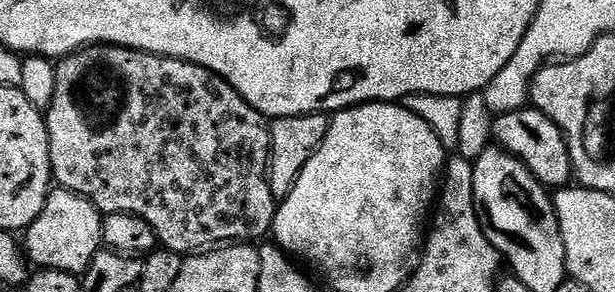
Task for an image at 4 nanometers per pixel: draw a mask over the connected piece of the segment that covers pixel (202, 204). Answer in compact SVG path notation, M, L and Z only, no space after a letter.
M123 46L84 48L68 54L55 67L57 88L53 88L53 100L46 107L45 117L49 144L51 145L51 173L62 189L80 194L99 210L100 214L132 214L148 222L153 228L158 245L176 256L203 256L213 250L232 244L255 244L258 238L272 233L275 225L277 199L271 192L269 181L269 153L271 138L268 127L259 111L255 110L235 89L205 68L176 58L158 58L142 50L126 50Z

